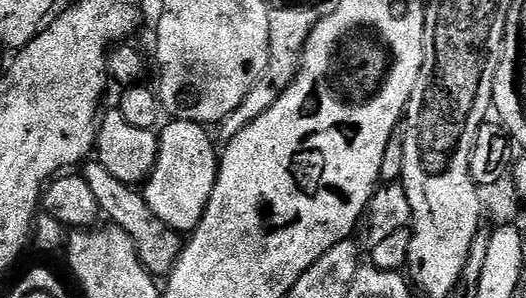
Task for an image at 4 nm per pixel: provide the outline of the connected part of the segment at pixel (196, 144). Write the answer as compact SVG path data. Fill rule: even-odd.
M178 120L168 121L168 126L162 127L159 134L159 155L155 161L155 167L150 178L145 183L145 197L153 216L157 220L176 232L194 232L201 224L205 216L205 208L213 196L213 188L217 184L219 175L220 155L215 154L215 146L211 143L211 138L207 135L208 131L195 122L180 122Z

